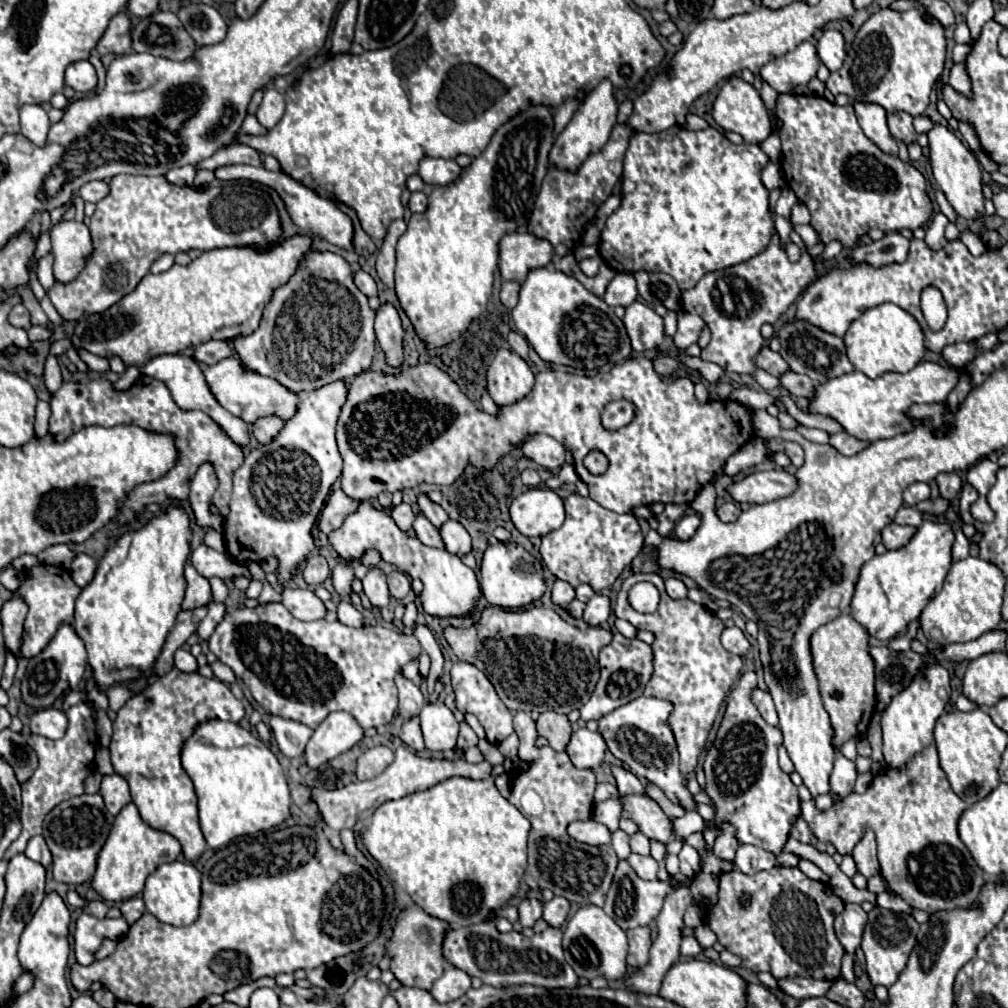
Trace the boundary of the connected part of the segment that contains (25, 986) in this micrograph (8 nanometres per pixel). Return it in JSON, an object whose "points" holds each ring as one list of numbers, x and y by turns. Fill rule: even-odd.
{"points":[[24,972,16,982,14,982,14,996,20,996,24,992,28,992,32,988,32,974,30,972]]}

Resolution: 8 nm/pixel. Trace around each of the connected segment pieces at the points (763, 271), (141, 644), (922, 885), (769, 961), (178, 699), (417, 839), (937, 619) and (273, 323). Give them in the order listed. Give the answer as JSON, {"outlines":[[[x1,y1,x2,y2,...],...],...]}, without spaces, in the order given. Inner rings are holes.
{"outlines":[[[774,234,768,248,748,262,706,274,694,288,682,292,682,306,690,314,698,314,712,332,710,344,702,350,702,358,722,366,728,372,748,374,762,388,780,388,780,382,768,372,760,370,754,362,756,354,764,346,760,328,766,322,776,322,782,312,804,292,804,288,816,278,814,262,808,254,802,254,798,262,790,262,786,250,780,244,780,236]],[[174,502,140,530,118,536,100,558,92,582,76,600,74,616,74,630,86,644,100,690,134,680,156,662,184,598,184,564,190,556,190,540,190,514],[126,668,140,672,122,672]],[[930,744,922,752,918,752,906,766,902,768,888,768,874,776,868,790,860,796,848,794,844,800,838,800,828,810,818,810,814,800,802,802,802,820,808,824,812,834,824,842,832,844,841,855,852,855,852,851,858,840,864,836,864,828,872,828,876,834,878,844,878,860,880,860,880,874,886,880,888,888,898,894,904,902,908,902,912,908,924,910,924,912,936,912,936,910,950,910,968,906,976,900,980,888,984,886,986,878,980,866,974,862,962,840,958,838,956,822,960,814,966,810,964,800,960,800,948,780,944,770,938,764,938,752,936,746],[910,780,916,782,916,786,910,786]],[[772,868,756,872,752,876,740,872,722,872,718,876,720,892,718,904,706,910,706,924,716,932,718,942,732,954,742,958,742,966,752,972,770,972,776,980,808,976,808,978,836,978,840,974,840,960,844,948,834,934,834,918,844,910,844,902,834,894,826,882,806,878,798,868],[750,892,752,900,748,908,742,908,738,896]],[[172,668,144,692,130,698,118,710,114,720,110,754,116,774,128,780,132,802,136,804,142,820,152,828,176,836,182,844,186,860,198,858,206,848,206,840,198,824,198,800,194,784,180,760,184,742,200,724,208,720,226,720,238,724,242,718,244,704,234,698,228,684,216,678,208,680,198,672,184,674,178,668]],[[496,765,493,767,491,776,484,778,484,780,468,780,468,778,448,778,424,792,414,792,414,794,408,794,400,800,390,800,390,802,384,802,372,816,372,822,370,826,362,832,362,842,366,846,366,850,370,852,370,856,386,870,390,870,392,874,392,880,424,910,428,912,430,916,436,916,448,924,454,924,454,926,472,926,472,924,478,924,482,922,490,910,506,904,520,888,520,880,522,880,522,874,524,874,524,868,526,868,526,840,528,840,528,832,530,832,530,822,524,818,524,814,512,806,506,798,502,798,502,794,498,792,495,778,498,775,505,773,502,765]],[[968,556,952,564,950,574,944,580,942,592,928,602,920,614,920,626,930,642,948,646,954,642,970,642,982,634,994,630,1000,622,1000,608,1004,596,1004,572,992,562]],[[316,250,302,260,290,282,274,292,262,316,260,328,246,338,236,338,234,348,248,370,274,378,288,390,310,392,336,380,354,378,356,374,368,370,374,356,374,340,374,310,368,306,368,298,352,282,348,262,338,254]]]}

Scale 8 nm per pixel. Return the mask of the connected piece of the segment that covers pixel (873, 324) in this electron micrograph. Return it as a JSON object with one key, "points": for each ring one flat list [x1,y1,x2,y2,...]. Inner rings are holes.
{"points":[[880,304,868,308,860,318,856,318,846,336,846,354,852,366,864,372,868,378,880,378,886,372,910,372,924,356,924,334,918,322,896,304]]}

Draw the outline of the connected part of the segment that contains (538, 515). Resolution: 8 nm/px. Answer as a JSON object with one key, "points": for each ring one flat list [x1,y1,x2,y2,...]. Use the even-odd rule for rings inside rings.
{"points":[[530,488,510,504,510,518,520,534,542,538,564,522,564,502,548,488]]}

